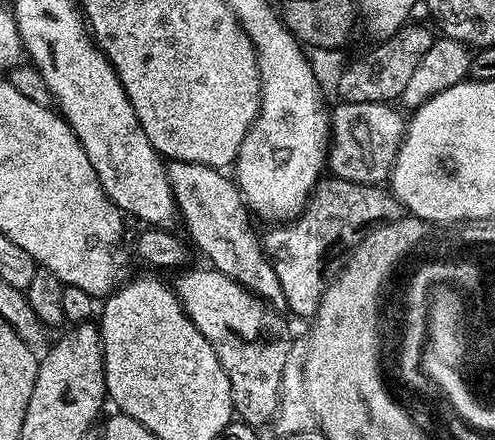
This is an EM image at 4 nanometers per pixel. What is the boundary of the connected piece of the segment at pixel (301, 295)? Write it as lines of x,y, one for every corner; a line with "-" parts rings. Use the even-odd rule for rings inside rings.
332,176
328,179
320,180
319,184
311,191
311,196
307,198
307,204
303,206
301,212
290,223
279,223
266,234
262,234
264,250
271,262
271,270
277,275
281,283
281,291
287,300
286,308
292,309
299,317
314,318
320,303
323,301
323,289
319,285
319,272
327,265
327,257
334,253
339,253
342,249
351,251
359,241
369,236
378,225
385,225
388,221
398,220
400,202
386,188
379,185
362,185
352,181
342,181
340,177

